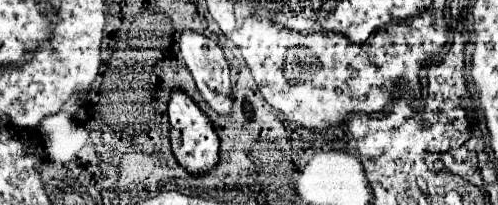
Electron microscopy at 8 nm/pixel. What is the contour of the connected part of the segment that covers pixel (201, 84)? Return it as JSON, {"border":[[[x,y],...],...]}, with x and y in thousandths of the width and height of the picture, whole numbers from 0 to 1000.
{"border":[[[363,151],[359,180],[359,249],[363,278],[371,288],[396,434],[404,444],[408,483],[444,561],[460,561],[464,541],[464,415],[460,415],[460,307],[448,268],[448,249],[440,239],[440,220],[428,190],[416,190],[412,171],[396,161],[396,151]]]}

